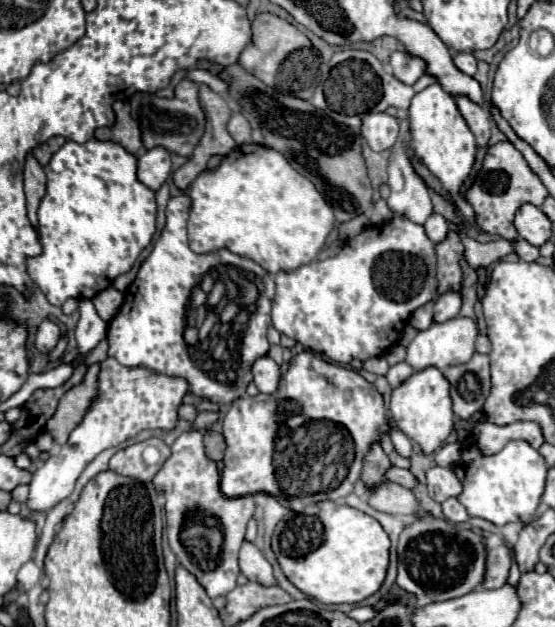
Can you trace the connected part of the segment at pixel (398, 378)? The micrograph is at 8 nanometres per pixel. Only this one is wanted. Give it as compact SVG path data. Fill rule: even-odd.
M401 361L401 363L393 365L393 367L389 367L389 371L387 371L385 379L389 381L389 385L391 385L391 387L397 387L397 385L401 385L401 383L411 375L411 373L413 373L413 367Z

